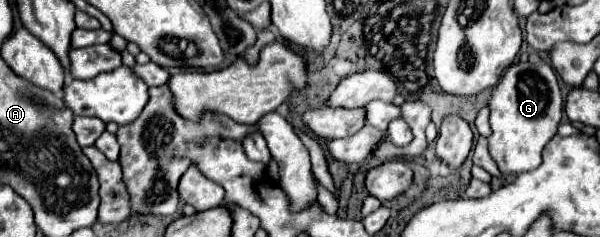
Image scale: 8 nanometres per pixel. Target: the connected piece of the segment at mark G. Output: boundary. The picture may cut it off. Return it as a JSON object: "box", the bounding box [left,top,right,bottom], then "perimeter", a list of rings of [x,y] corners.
{"box":[488,63,562,175],"perimeter":[[[514,63],[502,75],[490,97],[490,125],[492,135],[488,137],[490,155],[498,163],[504,175],[520,175],[536,169],[542,163],[542,149],[556,135],[562,119],[562,93],[558,75],[548,63]]]}

